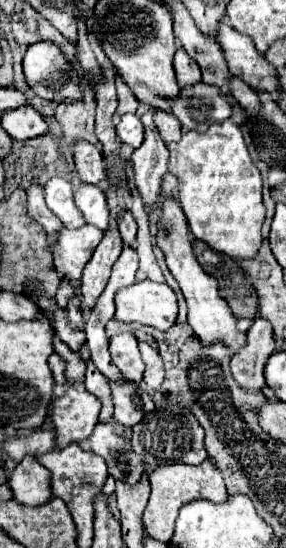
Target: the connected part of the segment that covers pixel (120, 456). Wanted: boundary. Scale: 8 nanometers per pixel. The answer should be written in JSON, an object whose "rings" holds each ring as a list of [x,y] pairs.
{"rings":[[[111,420],[109,424],[97,424],[91,434],[91,450],[105,458],[109,472],[115,478],[135,484],[141,478],[145,460],[131,450],[131,444],[121,438],[121,426]]]}

